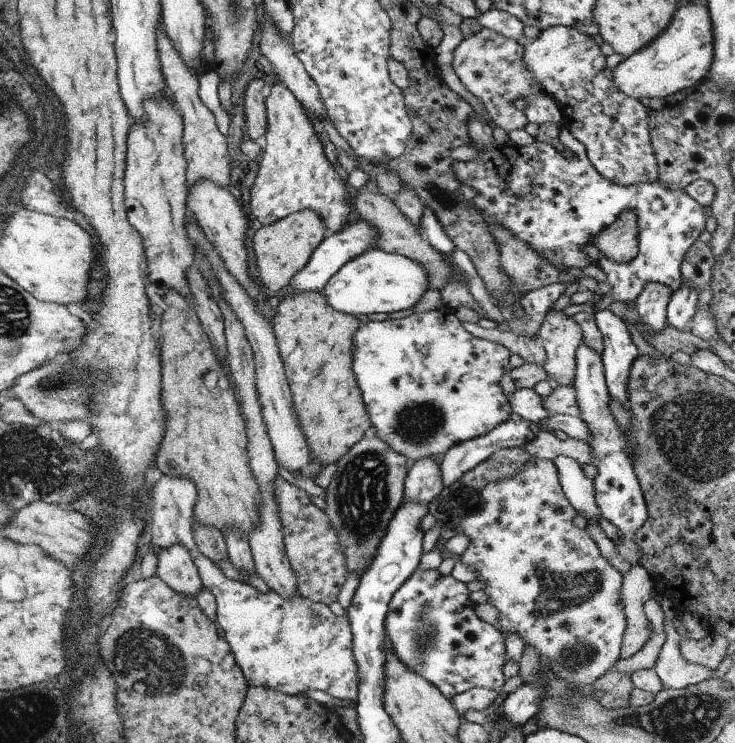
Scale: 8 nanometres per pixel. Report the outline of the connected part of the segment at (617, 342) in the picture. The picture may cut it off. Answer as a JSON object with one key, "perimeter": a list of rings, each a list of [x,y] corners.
{"perimeter":[[[608,309],[594,311],[593,315],[603,338],[601,357],[609,395],[628,407],[630,365],[641,352],[632,341],[628,326],[620,315],[616,316]]]}

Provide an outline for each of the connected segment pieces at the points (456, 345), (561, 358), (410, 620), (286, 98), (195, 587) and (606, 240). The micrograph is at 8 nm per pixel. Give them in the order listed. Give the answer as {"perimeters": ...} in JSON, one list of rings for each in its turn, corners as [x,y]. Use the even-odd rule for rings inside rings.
{"perimeters":[[[[443,305],[436,311],[414,313],[412,316],[400,320],[362,321],[359,330],[353,335],[353,374],[373,425],[371,432],[383,439],[394,451],[404,454],[404,457],[411,462],[429,455],[443,456],[456,443],[484,436],[494,430],[500,423],[505,423],[513,417],[509,400],[502,393],[502,387],[500,387],[500,378],[512,370],[509,365],[511,355],[511,352],[505,346],[470,334],[464,328],[463,322],[456,317],[455,311],[449,306]]],[[[552,307],[543,317],[540,317],[543,321],[538,336],[542,340],[541,345],[545,352],[543,368],[554,385],[572,385],[575,379],[575,352],[583,342],[583,332],[572,317],[566,316],[563,310],[557,310],[558,308]]],[[[418,566],[392,595],[384,621],[388,646],[401,664],[424,677],[448,700],[476,687],[499,691],[505,683],[502,673],[502,666],[508,660],[505,638],[496,626],[478,618],[468,593],[466,583],[458,581],[452,573],[444,575],[439,569],[424,570]]],[[[276,81],[271,86],[270,95],[265,98],[265,109],[267,112],[266,147],[262,149],[260,156],[262,162],[258,166],[255,184],[251,189],[250,208],[257,222],[266,226],[296,211],[312,209],[323,218],[327,234],[343,229],[352,210],[347,181],[342,180],[336,168],[324,154],[324,146],[314,129],[308,111],[282,81]]],[[[172,545],[157,554],[157,574],[174,592],[194,599],[203,590],[203,584],[187,548]]],[[[624,209],[613,223],[603,228],[592,244],[601,252],[601,258],[619,263],[633,260],[639,251],[639,216],[632,209]]]]}

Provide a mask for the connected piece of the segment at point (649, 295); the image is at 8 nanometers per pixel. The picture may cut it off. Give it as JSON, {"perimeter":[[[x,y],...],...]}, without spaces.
{"perimeter":[[[647,282],[634,302],[639,317],[653,331],[662,330],[667,322],[667,306],[671,288],[659,282]]]}

